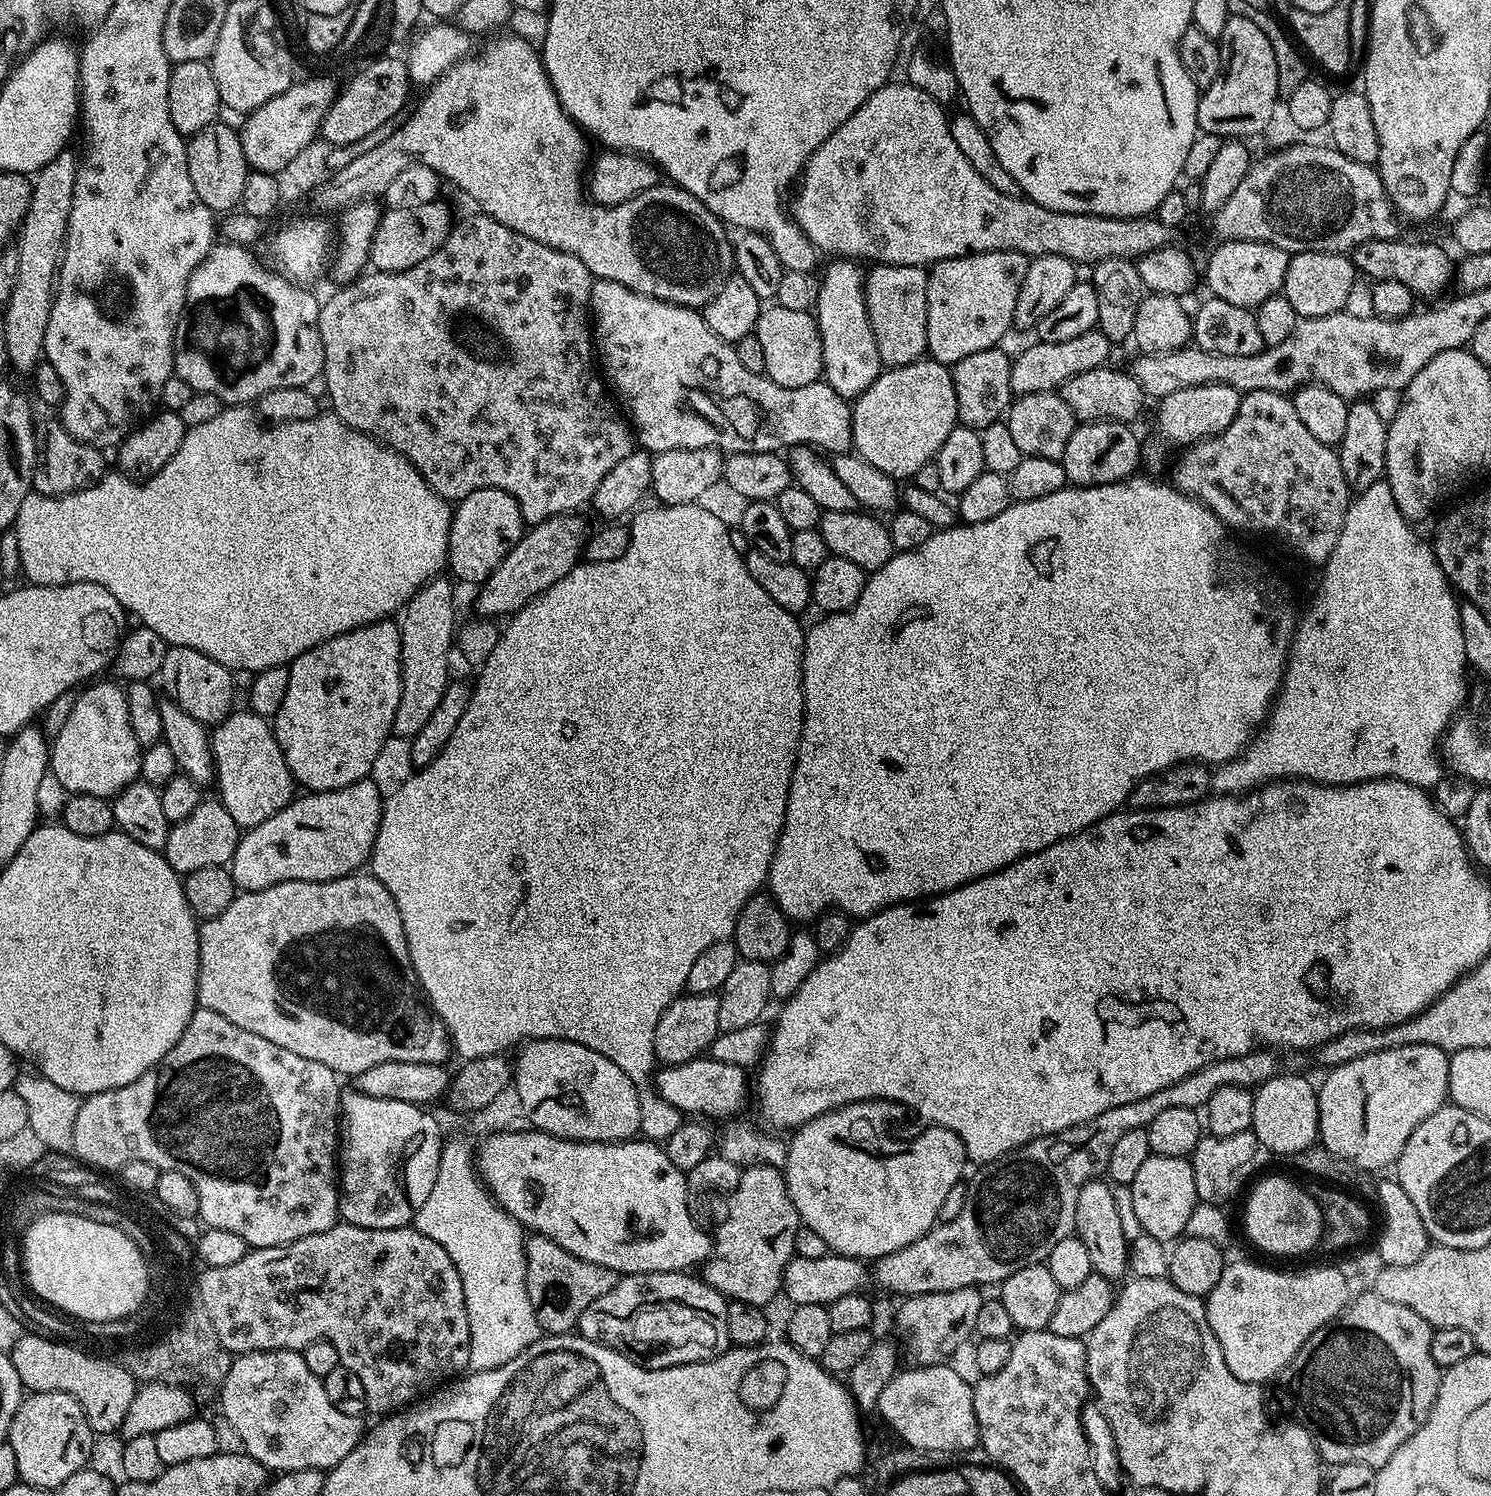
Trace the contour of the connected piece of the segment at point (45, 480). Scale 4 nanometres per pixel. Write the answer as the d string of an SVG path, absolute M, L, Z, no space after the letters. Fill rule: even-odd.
M59 419L40 420L36 426L36 465L32 486L43 496L65 496L94 486L106 474L105 453L93 444L74 438Z

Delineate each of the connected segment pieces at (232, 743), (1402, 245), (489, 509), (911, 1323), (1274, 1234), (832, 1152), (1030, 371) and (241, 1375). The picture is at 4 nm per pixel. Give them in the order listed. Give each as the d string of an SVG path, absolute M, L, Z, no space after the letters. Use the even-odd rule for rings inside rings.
M251 710L233 711L228 717L211 729L212 753L216 763L215 787L220 787L218 799L230 810L230 818L242 830L247 830L266 822L278 810L282 810L294 799L294 781L290 766L286 766L286 758L276 741L273 725L265 717Z
M1404 238L1395 240L1371 240L1353 248L1350 259L1357 273L1372 276L1373 281L1393 280L1410 286L1413 297L1436 296L1454 280L1454 260L1451 260L1436 244L1407 244Z
M483 488L474 490L466 499L455 505L450 526L448 561L450 571L457 581L465 580L468 584L479 586L514 550L514 546L522 539L526 525L518 502L506 490Z
M979 1287L959 1288L901 1299L900 1309L896 1312L896 1328L904 1335L903 1363L913 1368L943 1364L958 1350L958 1346L967 1345L976 1331L974 1322L978 1318L978 1310L982 1310L985 1302L980 1292Z
M1268 1176L1253 1186L1244 1204L1244 1228L1262 1251L1272 1256L1300 1256L1321 1243L1324 1220L1311 1191L1308 1193L1284 1176Z
M859 1100L853 1104L843 1104L841 1108L835 1108L832 1112L822 1114L795 1129L793 1136L796 1137L791 1137L788 1146L788 1161L782 1169L784 1181L788 1184L788 1193L800 1215L801 1225L817 1232L826 1241L829 1253L838 1256L852 1256L855 1260L865 1262L875 1262L882 1256L889 1256L892 1252L910 1246L910 1242L922 1238L931 1228L936 1227L947 1192L956 1184L961 1183L963 1176L960 1175L964 1172L966 1157L960 1139L948 1128L935 1126L924 1126L924 1129L916 1136L915 1130L908 1128L904 1115L906 1115L904 1105L897 1104L894 1100Z
M1098 330L1078 334L1070 342L1035 342L1025 352L1020 352L1012 360L1010 386L1013 393L1025 396L1031 392L1056 392L1065 380L1074 378L1086 370L1105 367L1108 355L1114 351L1111 340Z
M281 1350L279 1352L245 1352L232 1361L223 1384L218 1389L219 1411L238 1430L242 1446L247 1455L254 1457L262 1466L273 1473L293 1472L318 1468L331 1470L360 1441L366 1431L365 1421L359 1416L342 1414L326 1398L324 1381L310 1372L300 1352Z

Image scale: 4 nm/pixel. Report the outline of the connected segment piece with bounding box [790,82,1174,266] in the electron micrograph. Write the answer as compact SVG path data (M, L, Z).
M889 82L882 85L874 94L870 94L870 98L866 98L866 102L862 102L862 106L858 106L858 110L854 110L854 114L850 114L850 118L846 118L846 122L842 122L842 126L838 126L838 130L834 130L834 134L830 134L830 138L826 138L826 142L822 142L822 146L818 146L818 150L814 150L810 154L808 163L802 169L802 179L799 181L799 184L801 183L800 193L793 200L791 197L790 200L790 215L800 229L808 235L810 242L817 250L821 253L829 252L829 257L832 258L851 258L857 262L872 260L868 262L876 264L931 266L937 260L969 256L972 252L1021 252L1023 256L1029 258L1042 255L1062 255L1077 266L1083 266L1083 264L1095 266L1100 261L1110 258L1135 261L1139 257L1150 254L1156 248L1165 247L1171 241L1168 239L1174 236L1173 229L1162 226L1162 222L1158 222L1154 218L1119 220L1113 216L1066 214L1065 212L1046 210L1046 206L1038 206L1033 200L1027 199L1023 195L1007 196L994 190L994 186L990 186L990 182L986 182L986 178L982 178L982 174L978 174L978 170L974 170L971 162L962 155L962 150L958 150L954 137L950 135L949 113L944 113L944 110L946 108L943 103L909 82L902 82L902 84Z

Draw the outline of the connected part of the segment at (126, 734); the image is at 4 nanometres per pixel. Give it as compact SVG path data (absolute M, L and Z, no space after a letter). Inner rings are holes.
M103 680L89 683L77 695L74 710L70 710L70 718L66 718L66 726L50 740L50 772L58 776L68 794L114 798L123 788L140 780L142 749L138 738L134 738L134 726L130 726L128 693L114 681Z

